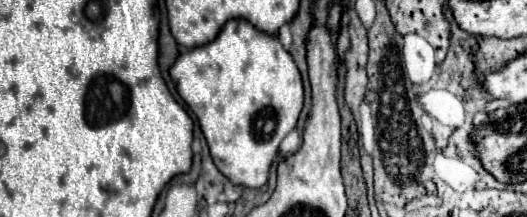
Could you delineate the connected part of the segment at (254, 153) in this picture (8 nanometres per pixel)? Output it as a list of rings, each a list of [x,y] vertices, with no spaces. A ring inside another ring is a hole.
[[[230,20],[216,40],[182,54],[170,76],[180,98],[198,118],[216,168],[232,184],[264,186],[278,144],[296,128],[304,106],[300,72],[280,40],[244,20]]]

